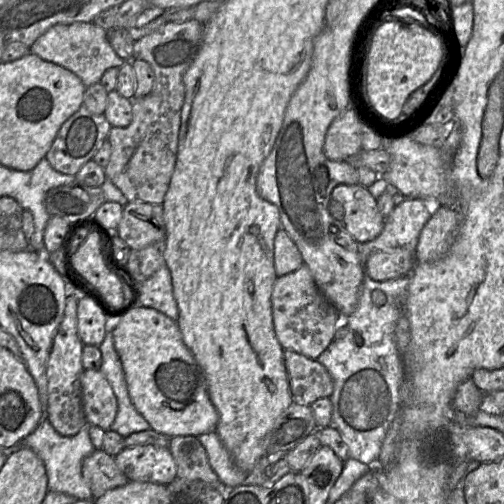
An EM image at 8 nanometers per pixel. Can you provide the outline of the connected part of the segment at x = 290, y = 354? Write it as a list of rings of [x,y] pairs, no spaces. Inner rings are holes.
[[[290,349],[284,350],[284,359],[294,403],[310,406],[319,398],[331,396],[332,377],[317,359]]]

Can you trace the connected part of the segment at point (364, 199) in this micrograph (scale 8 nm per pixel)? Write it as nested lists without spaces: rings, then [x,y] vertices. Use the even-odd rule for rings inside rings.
[[[359,183],[335,187],[329,210],[359,244],[376,239],[384,228],[386,218],[378,209],[377,199]]]

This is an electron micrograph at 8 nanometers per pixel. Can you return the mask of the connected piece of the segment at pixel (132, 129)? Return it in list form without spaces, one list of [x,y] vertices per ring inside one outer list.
[[[196,19],[185,22],[166,22],[158,30],[136,40],[133,45],[133,59],[147,61],[153,69],[155,81],[149,94],[141,98],[132,98],[133,118],[127,127],[114,127],[109,131],[108,141],[111,155],[104,173],[128,202],[163,203],[174,170],[178,135],[181,125],[181,110],[185,99],[184,75],[196,58],[201,47],[204,24]]]

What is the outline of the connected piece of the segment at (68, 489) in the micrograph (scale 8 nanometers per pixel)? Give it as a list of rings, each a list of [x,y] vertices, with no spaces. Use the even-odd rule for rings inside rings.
[[[43,418],[38,427],[20,443],[22,448],[34,451],[43,461],[48,478],[48,490],[71,495],[79,500],[90,500],[92,492],[82,475],[83,460],[94,450],[89,428],[91,424],[86,423],[81,430],[73,436],[62,436],[52,426],[47,418]]]

